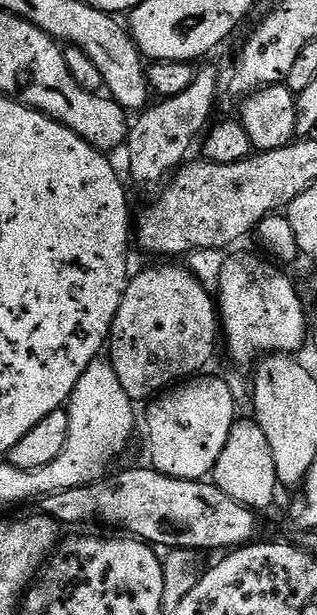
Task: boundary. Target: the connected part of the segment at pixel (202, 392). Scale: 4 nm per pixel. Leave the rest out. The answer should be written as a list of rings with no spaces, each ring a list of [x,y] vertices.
[[[199,375],[163,391],[149,404],[147,433],[154,470],[179,480],[204,480],[218,463],[237,421],[234,394],[222,376]]]

